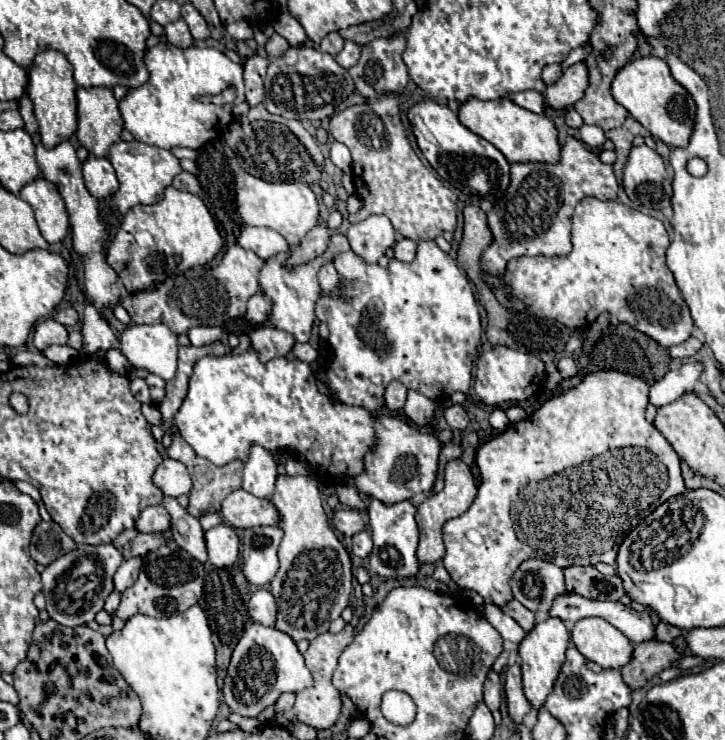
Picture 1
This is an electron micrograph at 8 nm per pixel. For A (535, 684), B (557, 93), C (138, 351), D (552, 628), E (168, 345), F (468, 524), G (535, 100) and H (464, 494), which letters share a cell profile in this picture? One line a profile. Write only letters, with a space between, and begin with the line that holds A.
A D
B
C E
F
G
H

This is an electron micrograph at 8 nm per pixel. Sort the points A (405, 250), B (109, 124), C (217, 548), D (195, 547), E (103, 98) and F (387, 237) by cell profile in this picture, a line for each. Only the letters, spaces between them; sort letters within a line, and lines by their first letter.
A
B E
C
D
F

